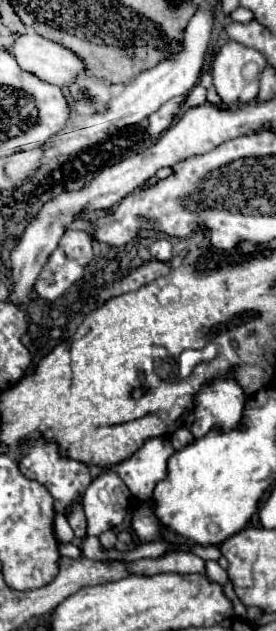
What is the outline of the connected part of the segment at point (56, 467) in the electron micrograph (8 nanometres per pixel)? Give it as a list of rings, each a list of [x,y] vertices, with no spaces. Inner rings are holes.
[[[35,440],[31,444],[29,452],[23,454],[23,460],[19,462],[19,468],[27,478],[37,480],[39,484],[43,484],[51,492],[57,512],[69,510],[73,500],[77,496],[81,496],[85,492],[85,488],[91,484],[89,468],[83,462],[77,462],[77,460],[71,460],[71,458],[61,458],[59,452],[57,452],[57,446],[55,444],[45,444],[45,440]]]

